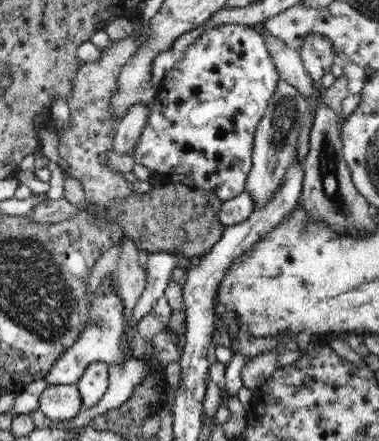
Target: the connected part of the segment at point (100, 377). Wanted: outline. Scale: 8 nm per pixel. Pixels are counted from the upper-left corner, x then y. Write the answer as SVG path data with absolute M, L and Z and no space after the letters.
M93 362L85 368L83 376L79 378L77 388L82 396L82 408L87 410L95 406L108 389L107 362Z

